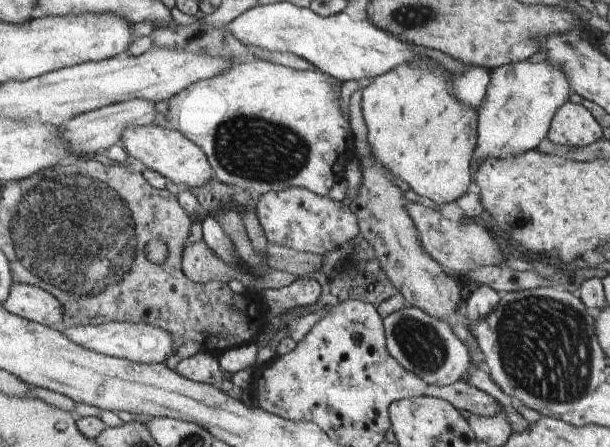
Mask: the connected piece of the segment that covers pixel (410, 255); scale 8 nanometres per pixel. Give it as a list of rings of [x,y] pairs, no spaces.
[[[372,152],[358,161],[363,179],[351,209],[358,215],[362,235],[370,242],[377,254],[380,268],[388,276],[395,288],[399,290],[412,307],[420,307],[432,316],[451,322],[453,329],[474,352],[473,369],[481,358],[479,344],[469,326],[462,326],[456,310],[463,302],[462,290],[454,276],[448,276],[442,265],[424,248],[419,237],[419,228],[407,209],[406,194],[396,184],[390,169]]]

